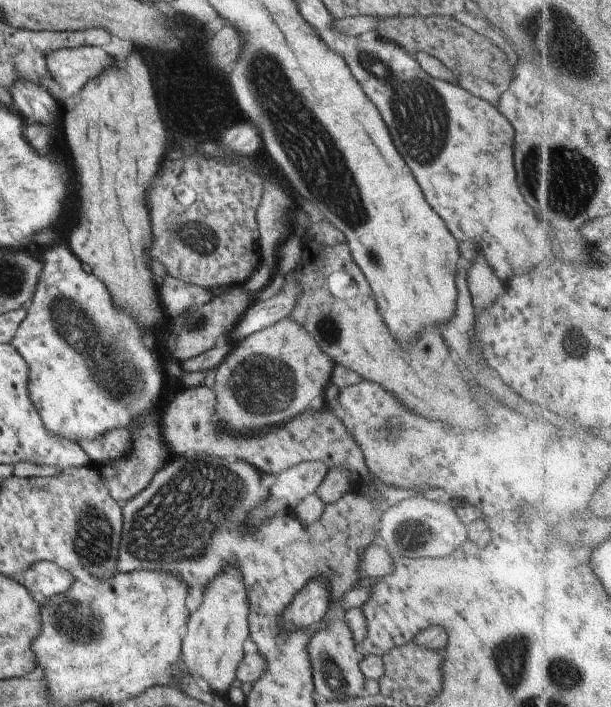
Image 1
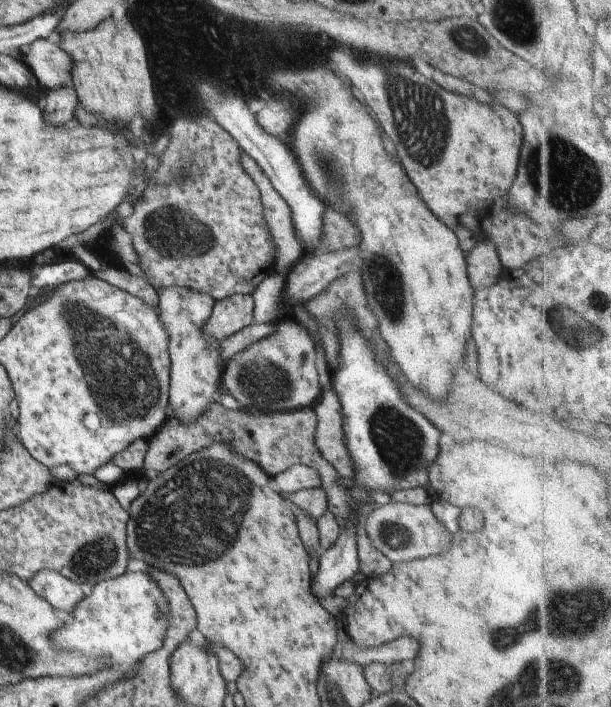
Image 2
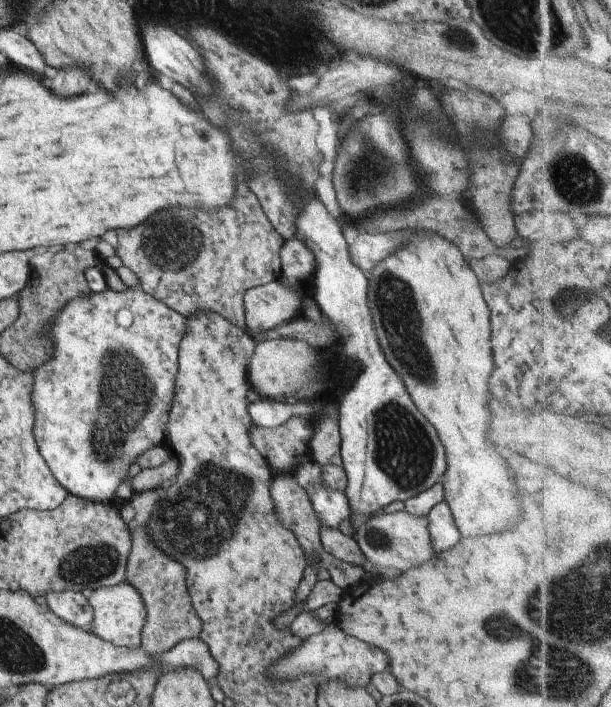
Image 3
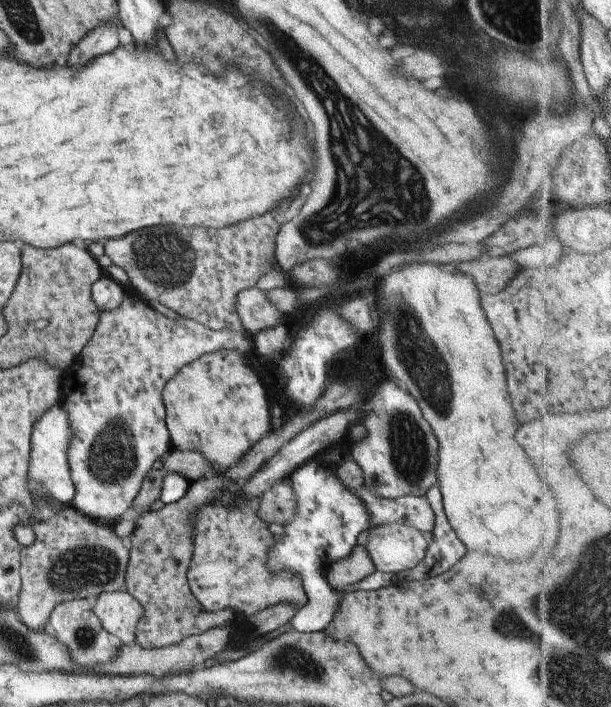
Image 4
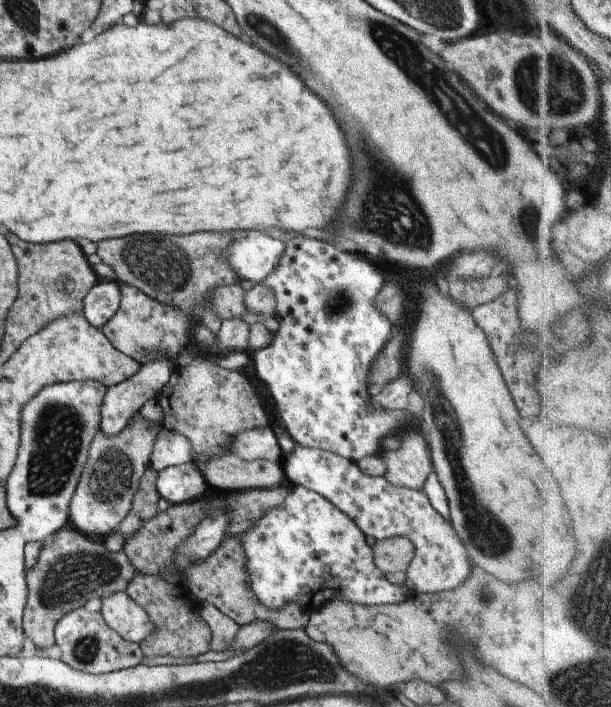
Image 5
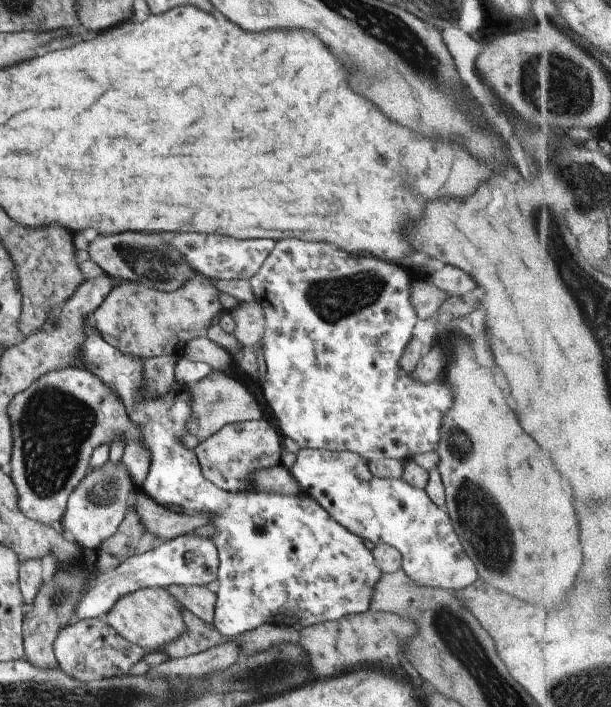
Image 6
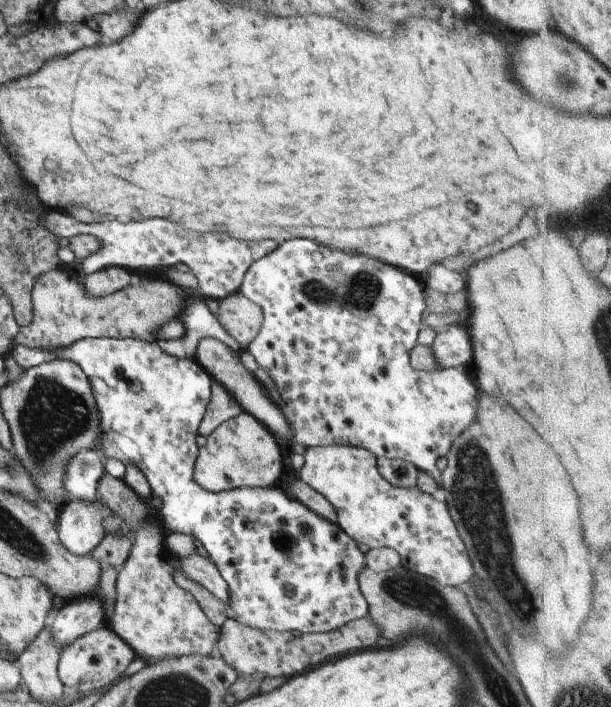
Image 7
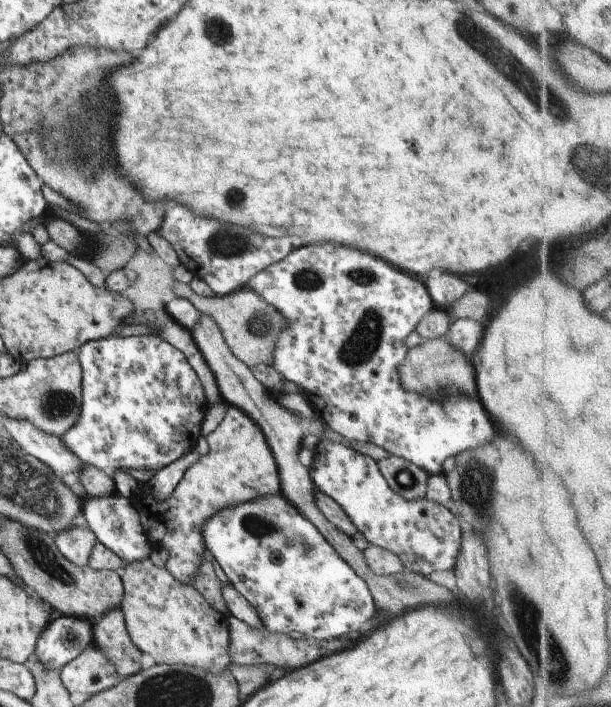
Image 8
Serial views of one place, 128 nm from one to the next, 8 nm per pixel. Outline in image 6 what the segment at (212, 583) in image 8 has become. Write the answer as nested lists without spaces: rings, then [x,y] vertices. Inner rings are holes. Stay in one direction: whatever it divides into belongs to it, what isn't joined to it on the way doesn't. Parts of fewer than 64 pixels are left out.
[[[170,585],[165,588],[175,600],[198,618],[212,623],[215,617],[217,596],[202,585]]]

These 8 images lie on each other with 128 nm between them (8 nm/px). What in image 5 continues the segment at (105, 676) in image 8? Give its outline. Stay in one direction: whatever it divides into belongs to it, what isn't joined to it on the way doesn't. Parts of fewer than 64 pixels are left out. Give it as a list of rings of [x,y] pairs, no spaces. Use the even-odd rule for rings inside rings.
[[[86,607],[67,612],[56,623],[54,634],[55,644],[62,651],[61,659],[77,671],[104,674],[135,667],[145,661],[138,643],[124,640],[106,624],[100,612],[90,611]]]

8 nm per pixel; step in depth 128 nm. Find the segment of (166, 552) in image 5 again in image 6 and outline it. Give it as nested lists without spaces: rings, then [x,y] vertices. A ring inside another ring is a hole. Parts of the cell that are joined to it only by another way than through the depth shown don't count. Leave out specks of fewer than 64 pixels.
[[[184,606],[181,608],[181,615],[187,625],[186,631],[166,643],[161,648],[162,653],[171,659],[184,658],[215,647],[220,642],[221,634],[213,622],[203,621]]]

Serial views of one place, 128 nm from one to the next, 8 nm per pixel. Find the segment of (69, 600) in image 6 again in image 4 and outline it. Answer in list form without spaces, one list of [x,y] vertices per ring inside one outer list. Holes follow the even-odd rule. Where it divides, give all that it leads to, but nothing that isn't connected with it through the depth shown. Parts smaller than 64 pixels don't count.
[[[68,504],[57,513],[48,514],[45,520],[34,521],[31,528],[35,534],[33,543],[21,546],[21,589],[16,606],[19,617],[29,629],[45,629],[44,624],[49,620],[56,604],[70,599],[86,599],[90,594],[98,596],[103,592],[126,590],[125,574],[129,561],[129,547],[126,540],[114,532],[112,525],[95,521]]]

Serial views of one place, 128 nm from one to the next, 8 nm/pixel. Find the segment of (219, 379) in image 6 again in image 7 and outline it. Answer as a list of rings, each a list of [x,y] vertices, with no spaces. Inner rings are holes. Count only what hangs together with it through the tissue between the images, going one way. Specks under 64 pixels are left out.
[[[218,381],[211,384],[211,397],[199,424],[201,441],[216,430],[223,422],[237,417],[242,410],[240,403]]]

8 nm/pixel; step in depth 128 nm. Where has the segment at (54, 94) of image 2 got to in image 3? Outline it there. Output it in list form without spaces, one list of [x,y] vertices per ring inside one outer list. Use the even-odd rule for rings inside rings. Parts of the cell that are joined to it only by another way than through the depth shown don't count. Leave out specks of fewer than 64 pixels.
[[[74,67],[56,72],[56,76],[50,80],[46,78],[44,88],[56,92],[56,96],[68,98],[68,96],[80,96],[88,92],[88,88],[94,88],[94,84],[83,67]]]

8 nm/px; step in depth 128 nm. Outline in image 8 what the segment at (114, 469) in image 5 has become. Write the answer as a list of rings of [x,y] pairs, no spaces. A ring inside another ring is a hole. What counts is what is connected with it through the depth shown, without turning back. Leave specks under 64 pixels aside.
[[[81,521],[69,529],[57,532],[53,538],[59,551],[76,566],[89,564],[89,556],[95,545],[94,531]]]

